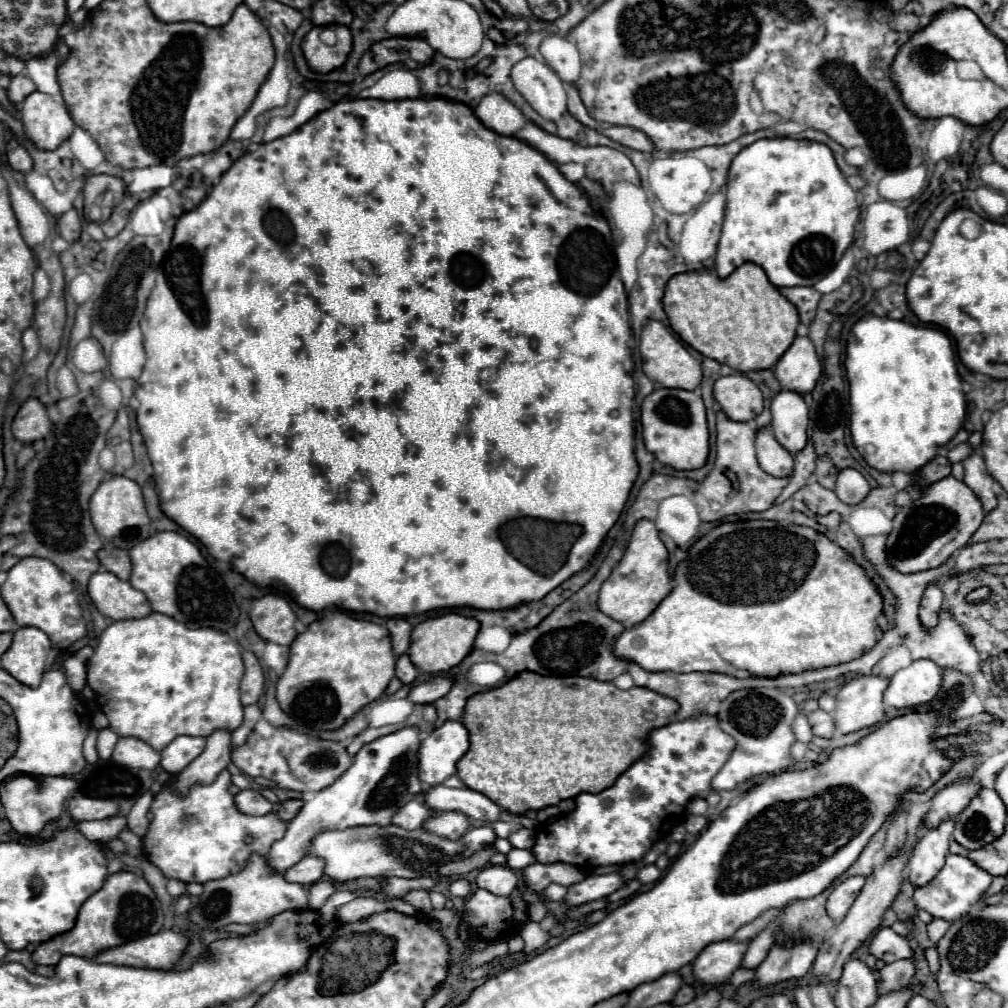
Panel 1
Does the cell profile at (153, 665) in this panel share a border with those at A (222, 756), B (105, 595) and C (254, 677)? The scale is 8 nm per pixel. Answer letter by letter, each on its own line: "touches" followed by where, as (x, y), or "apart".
A: touches (219, 728)
B: touches (131, 618)
C: touches (241, 678)

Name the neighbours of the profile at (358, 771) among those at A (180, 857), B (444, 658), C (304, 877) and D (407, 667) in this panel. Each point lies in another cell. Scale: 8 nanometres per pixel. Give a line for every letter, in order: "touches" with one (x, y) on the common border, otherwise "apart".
A: touches (278, 839)
B: apart
C: touches (295, 863)
D: apart

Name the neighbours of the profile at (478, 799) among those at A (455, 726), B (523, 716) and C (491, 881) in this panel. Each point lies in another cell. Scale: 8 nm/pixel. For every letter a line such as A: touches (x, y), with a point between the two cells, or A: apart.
A: touches (434, 785)
B: touches (488, 796)
C: apart

